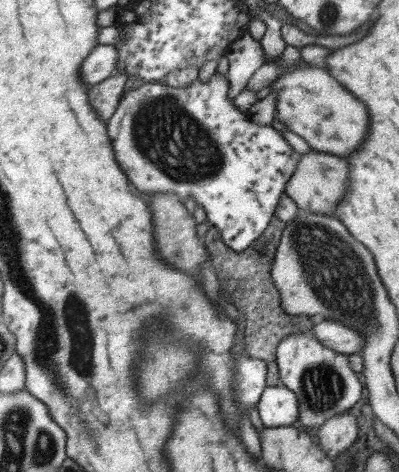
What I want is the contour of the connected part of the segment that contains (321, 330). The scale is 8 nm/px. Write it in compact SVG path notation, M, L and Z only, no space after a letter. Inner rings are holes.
M323 320L310 327L310 332L321 345L347 356L358 354L365 345L365 338L358 330L339 321Z

